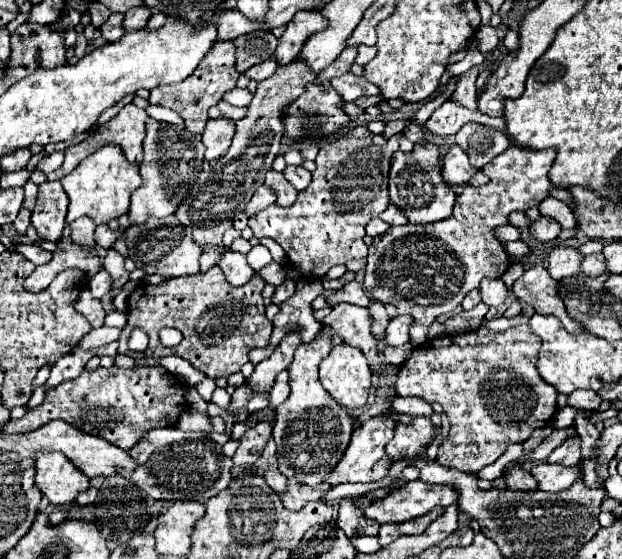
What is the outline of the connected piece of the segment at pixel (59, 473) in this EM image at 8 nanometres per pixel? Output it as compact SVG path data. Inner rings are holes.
M37 454L35 456L37 486L51 504L63 506L75 502L77 494L89 488L89 478L77 470L63 454Z

